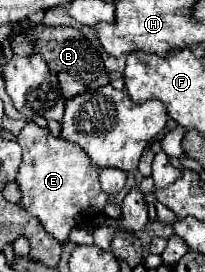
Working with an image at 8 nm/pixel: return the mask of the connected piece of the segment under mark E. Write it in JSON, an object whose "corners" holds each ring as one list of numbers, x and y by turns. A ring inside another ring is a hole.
{"corners":[[28,122,16,140,22,146,22,164,16,176,22,192,18,206,38,218,48,234,56,240,66,240,74,224,84,224,88,218,102,214,108,194,102,192,98,172,92,168,90,158,76,144,54,138,34,122]]}

